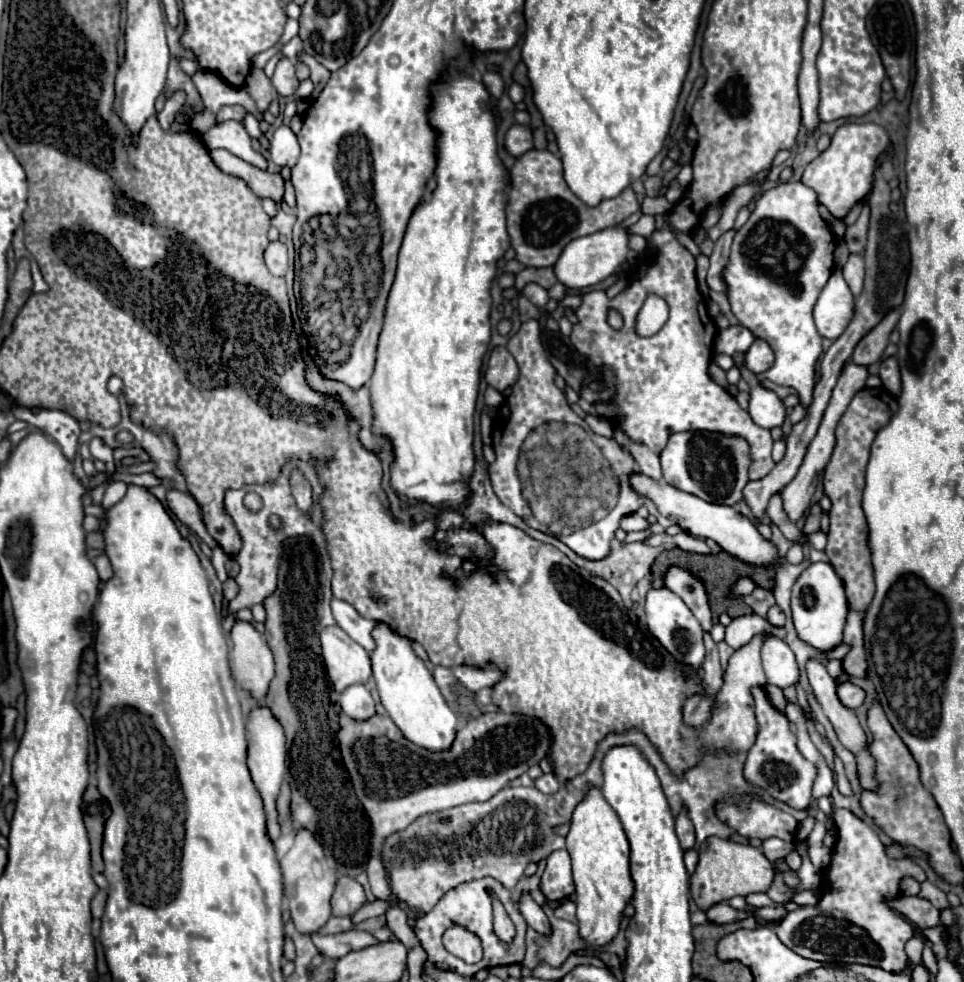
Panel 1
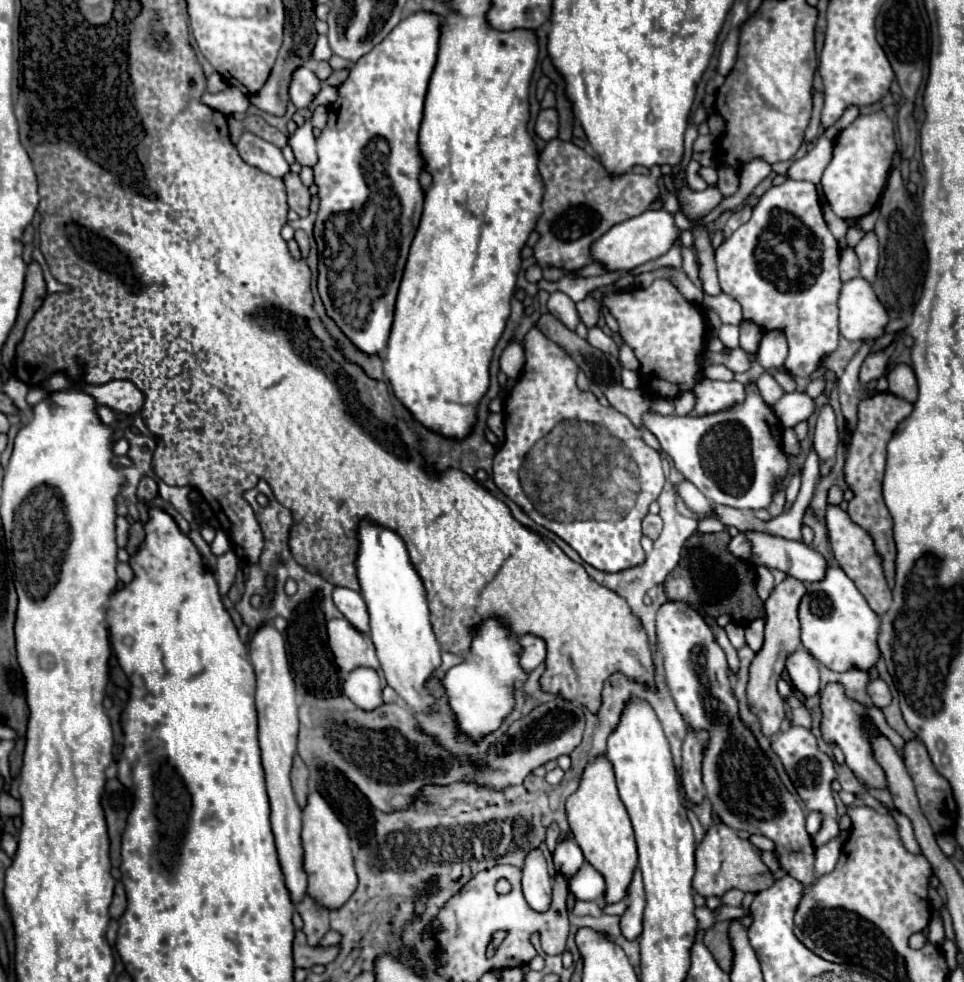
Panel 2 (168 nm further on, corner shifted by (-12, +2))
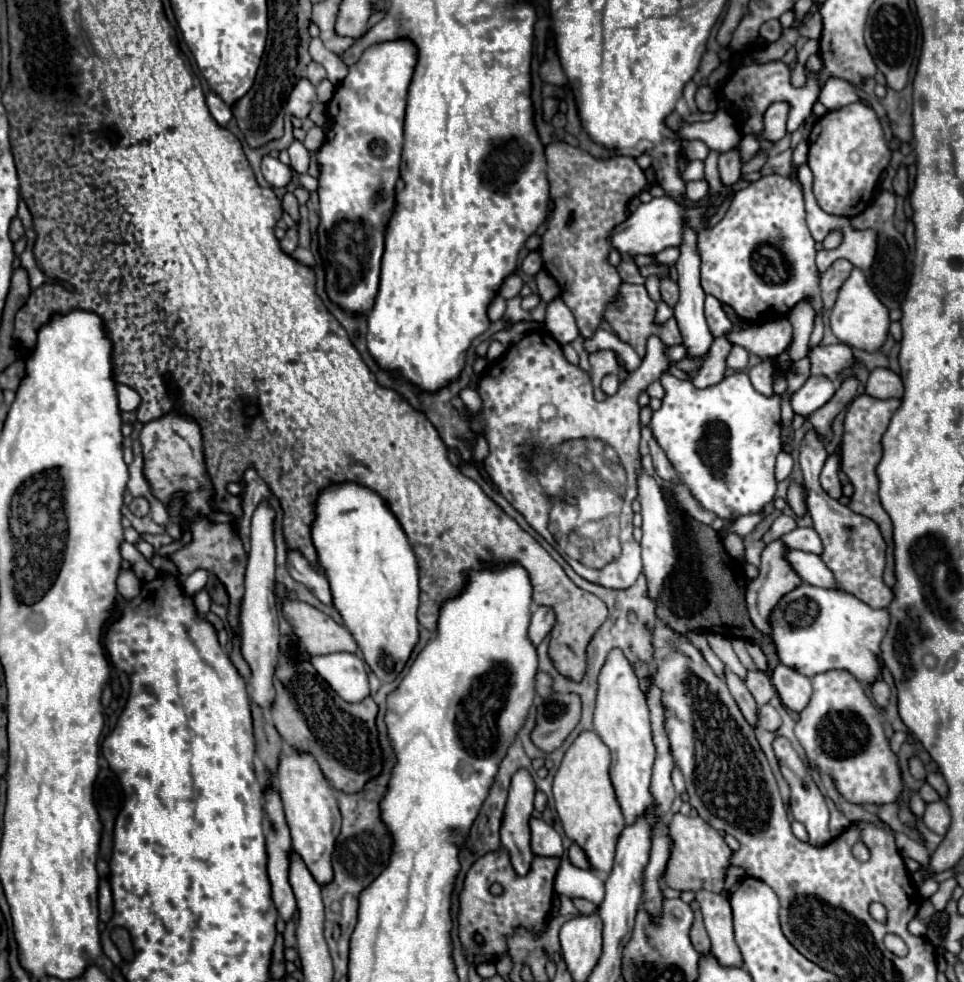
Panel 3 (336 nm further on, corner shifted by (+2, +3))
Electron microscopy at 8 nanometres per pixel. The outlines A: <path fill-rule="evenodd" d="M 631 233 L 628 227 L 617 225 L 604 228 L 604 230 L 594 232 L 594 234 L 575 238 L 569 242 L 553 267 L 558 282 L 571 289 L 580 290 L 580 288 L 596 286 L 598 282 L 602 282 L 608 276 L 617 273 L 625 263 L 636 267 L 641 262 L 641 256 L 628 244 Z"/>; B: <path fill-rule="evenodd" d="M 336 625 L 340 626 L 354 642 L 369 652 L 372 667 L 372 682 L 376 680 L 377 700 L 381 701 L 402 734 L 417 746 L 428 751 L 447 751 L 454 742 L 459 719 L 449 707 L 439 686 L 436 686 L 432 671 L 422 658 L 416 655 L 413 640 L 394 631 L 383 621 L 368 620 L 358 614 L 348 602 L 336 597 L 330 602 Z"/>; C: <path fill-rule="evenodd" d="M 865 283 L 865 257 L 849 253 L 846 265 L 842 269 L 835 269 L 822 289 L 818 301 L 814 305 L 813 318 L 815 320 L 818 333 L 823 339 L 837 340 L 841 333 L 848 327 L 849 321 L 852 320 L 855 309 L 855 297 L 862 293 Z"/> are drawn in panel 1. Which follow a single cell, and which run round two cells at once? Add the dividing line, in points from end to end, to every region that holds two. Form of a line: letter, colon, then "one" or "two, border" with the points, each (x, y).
A: one
B: two, border (375, 621), (370, 632), (374, 642), (371, 652)
C: two, border (841, 269), (843, 279), (854, 297)

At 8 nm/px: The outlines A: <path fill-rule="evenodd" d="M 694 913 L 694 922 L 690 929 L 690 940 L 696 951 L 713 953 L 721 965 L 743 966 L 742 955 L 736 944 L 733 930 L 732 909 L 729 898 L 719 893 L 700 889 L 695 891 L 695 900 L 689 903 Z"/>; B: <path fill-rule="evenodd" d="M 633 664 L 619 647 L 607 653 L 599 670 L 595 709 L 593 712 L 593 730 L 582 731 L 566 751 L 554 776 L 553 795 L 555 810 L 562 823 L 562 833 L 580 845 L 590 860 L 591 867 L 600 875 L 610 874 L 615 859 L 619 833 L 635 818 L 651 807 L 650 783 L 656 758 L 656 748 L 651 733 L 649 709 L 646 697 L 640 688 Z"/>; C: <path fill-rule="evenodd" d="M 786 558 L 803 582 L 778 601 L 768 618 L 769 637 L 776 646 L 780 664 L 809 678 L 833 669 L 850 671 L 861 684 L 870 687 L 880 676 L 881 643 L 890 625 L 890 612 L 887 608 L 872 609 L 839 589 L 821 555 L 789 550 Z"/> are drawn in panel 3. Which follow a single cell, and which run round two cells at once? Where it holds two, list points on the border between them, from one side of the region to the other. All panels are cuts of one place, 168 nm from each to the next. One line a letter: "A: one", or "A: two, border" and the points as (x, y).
A: two, border (696, 900), (702, 915), (705, 931), (710, 941), (711, 951)
B: two, border (592, 730), (600, 737), (609, 750), (609, 779), (621, 808), (621, 813), (627, 823)
C: two, border (802, 582), (808, 582), (824, 588), (838, 588)

